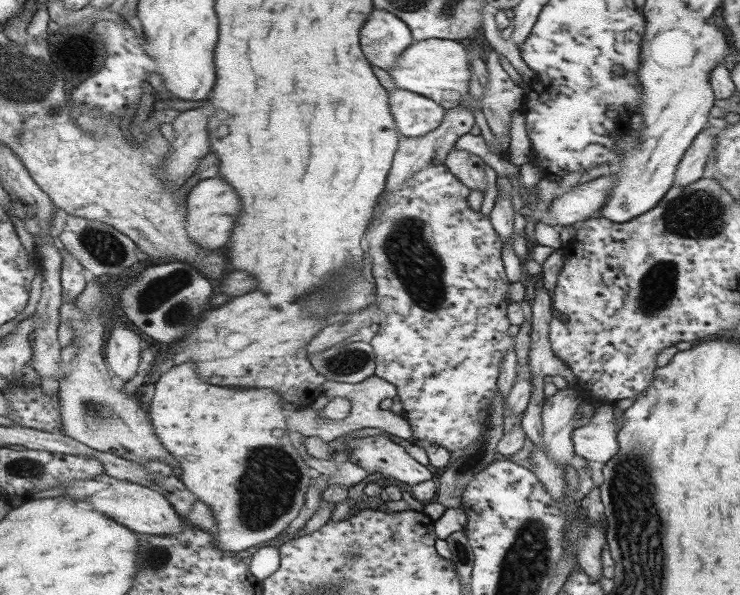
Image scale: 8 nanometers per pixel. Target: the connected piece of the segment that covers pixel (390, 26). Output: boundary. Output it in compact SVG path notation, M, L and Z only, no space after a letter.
M378 8L370 12L370 20L366 20L366 28L362 28L362 48L366 48L366 56L370 56L370 62L374 66L389 72L389 69L398 63L402 53L406 52L406 48L412 44L408 25L400 17Z

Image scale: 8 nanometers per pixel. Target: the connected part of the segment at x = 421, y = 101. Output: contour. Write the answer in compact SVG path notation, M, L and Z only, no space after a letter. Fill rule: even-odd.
M393 89L390 91L390 104L394 120L397 120L398 128L401 129L403 136L424 136L440 125L444 119L445 108L442 105L437 101L430 100L430 97L422 96L416 92Z

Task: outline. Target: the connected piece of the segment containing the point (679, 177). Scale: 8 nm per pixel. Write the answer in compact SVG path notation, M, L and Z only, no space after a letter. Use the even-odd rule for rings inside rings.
M716 127L706 128L697 137L696 142L689 148L689 151L686 151L678 166L673 186L678 186L678 188L688 186L706 174L705 165L713 150L714 137L718 131L719 129Z

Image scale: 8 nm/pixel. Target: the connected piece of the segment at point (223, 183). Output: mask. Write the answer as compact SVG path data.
M221 176L201 180L191 189L188 200L188 231L202 248L222 248L230 242L236 218L242 210L242 202L232 184Z

